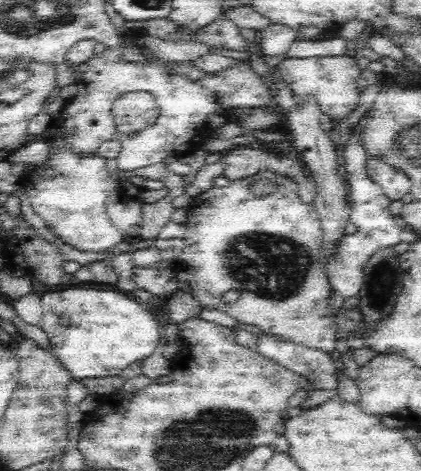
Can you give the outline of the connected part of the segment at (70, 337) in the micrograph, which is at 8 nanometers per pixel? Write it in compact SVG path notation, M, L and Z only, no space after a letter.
M67 288L46 292L41 296L42 316L39 327L52 342L57 359L68 370L73 379L104 378L125 369L129 364L139 364L160 346L158 319L147 311L145 305L125 292L92 288Z

